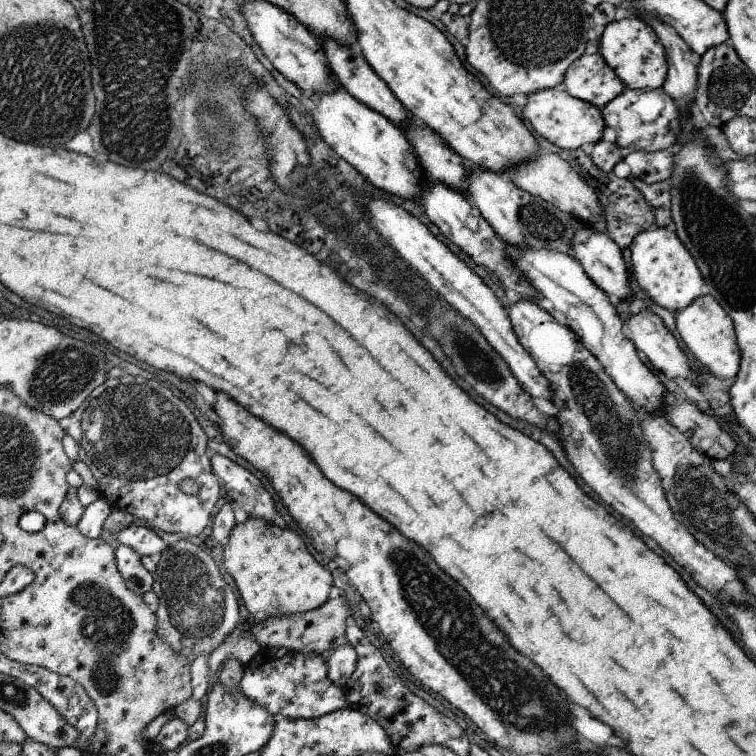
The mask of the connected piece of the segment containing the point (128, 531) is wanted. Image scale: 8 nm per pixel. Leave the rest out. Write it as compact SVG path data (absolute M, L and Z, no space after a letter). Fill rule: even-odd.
M134 523L120 530L117 539L121 545L135 549L141 556L154 559L167 548L166 543L151 528L137 527Z

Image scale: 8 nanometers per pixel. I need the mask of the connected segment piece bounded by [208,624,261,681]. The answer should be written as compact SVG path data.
M239 624L237 628L230 632L230 636L209 655L208 667L210 678L213 681L215 681L219 668L225 659L234 654L236 659L244 665L261 649L261 646L256 641L241 636L242 633L242 625Z

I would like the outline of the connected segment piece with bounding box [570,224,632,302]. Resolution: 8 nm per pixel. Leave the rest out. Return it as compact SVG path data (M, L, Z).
M582 225L580 230L572 238L572 255L578 260L582 270L594 281L594 284L603 290L608 296L617 296L621 301L630 302L630 281L626 261L622 256L620 247L607 234L594 230L590 225Z

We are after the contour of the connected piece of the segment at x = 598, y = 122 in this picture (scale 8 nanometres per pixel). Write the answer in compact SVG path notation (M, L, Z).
M562 84L528 96L523 116L532 124L533 132L560 148L576 149L584 144L597 143L602 138L605 122L601 109L592 103L574 98Z

